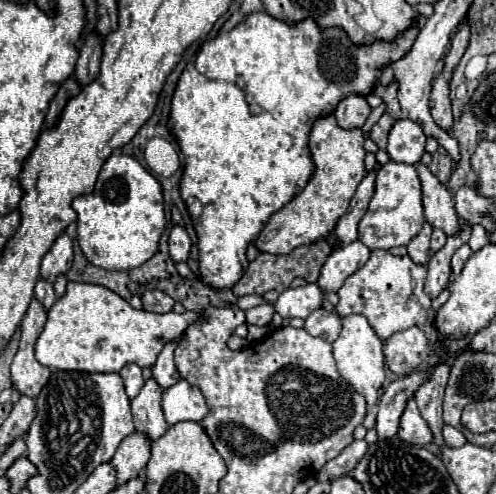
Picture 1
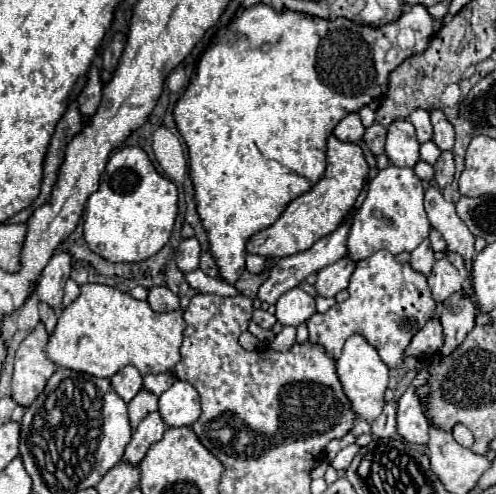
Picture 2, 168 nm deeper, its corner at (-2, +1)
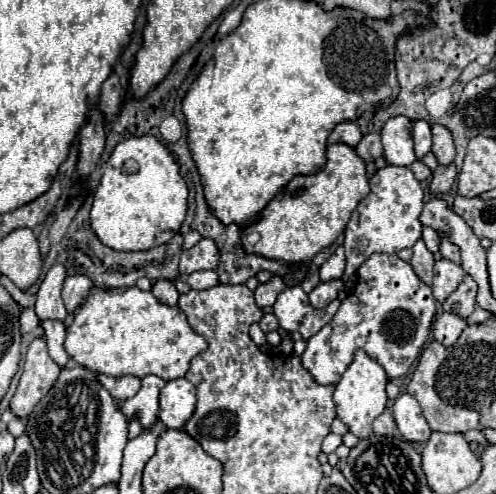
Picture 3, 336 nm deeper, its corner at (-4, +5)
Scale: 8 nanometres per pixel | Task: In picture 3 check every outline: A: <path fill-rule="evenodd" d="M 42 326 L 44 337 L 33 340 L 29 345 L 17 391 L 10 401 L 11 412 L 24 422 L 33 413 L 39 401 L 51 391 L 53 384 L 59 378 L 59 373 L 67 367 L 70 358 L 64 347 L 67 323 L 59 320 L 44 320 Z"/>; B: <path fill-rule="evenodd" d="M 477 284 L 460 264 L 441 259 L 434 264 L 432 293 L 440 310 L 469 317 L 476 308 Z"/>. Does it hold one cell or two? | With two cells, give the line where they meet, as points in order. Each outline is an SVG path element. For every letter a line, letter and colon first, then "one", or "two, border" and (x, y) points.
A: two, border (44, 337), (48, 355), (62, 368)
B: two, border (466, 275), (459, 285), (439, 304)

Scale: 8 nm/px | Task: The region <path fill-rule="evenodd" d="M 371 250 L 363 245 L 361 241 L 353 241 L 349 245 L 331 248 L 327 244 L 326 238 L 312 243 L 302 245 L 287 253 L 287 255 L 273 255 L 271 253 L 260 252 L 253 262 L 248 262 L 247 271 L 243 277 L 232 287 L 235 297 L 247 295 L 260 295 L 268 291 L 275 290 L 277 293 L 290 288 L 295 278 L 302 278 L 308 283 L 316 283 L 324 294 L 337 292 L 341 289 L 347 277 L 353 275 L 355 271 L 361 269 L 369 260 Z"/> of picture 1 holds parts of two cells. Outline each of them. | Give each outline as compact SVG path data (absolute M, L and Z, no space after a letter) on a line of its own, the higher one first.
M326 238L312 243L311 245L302 245L287 253L287 255L273 255L271 253L260 252L253 262L248 262L247 271L243 274L243 277L237 281L236 285L232 287L232 292L235 297L247 296L247 295L260 295L268 291L275 290L277 293L283 293L283 291L290 288L290 285L295 278L302 278L308 283L316 283L319 272L325 260L334 248L331 248L327 244Z
M353 241L349 245L334 248L321 267L316 281L324 294L337 292L347 277L361 269L369 260L371 250L361 241Z

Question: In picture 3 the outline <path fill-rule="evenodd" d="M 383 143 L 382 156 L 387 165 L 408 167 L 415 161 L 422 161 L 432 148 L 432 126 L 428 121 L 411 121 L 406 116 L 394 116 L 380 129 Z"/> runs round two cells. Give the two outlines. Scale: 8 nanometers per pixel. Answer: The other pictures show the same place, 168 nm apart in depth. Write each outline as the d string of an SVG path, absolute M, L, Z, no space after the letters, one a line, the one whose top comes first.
M394 116L380 129L382 156L387 165L408 167L416 161L412 138L414 121L406 116Z
M414 121L412 138L416 161L422 161L432 148L432 126L428 121Z

